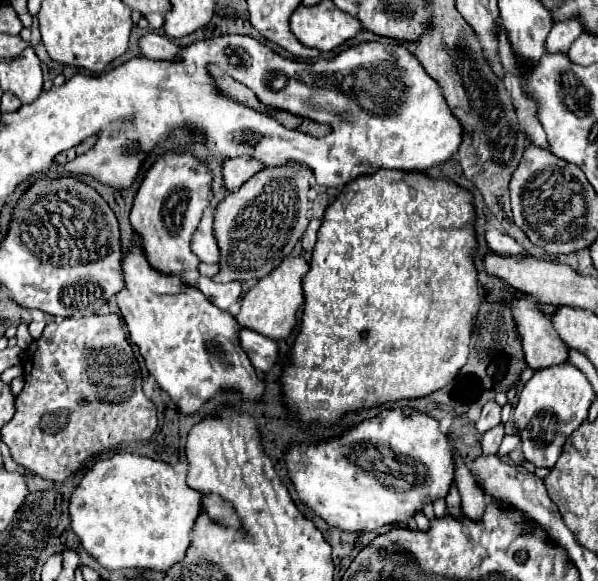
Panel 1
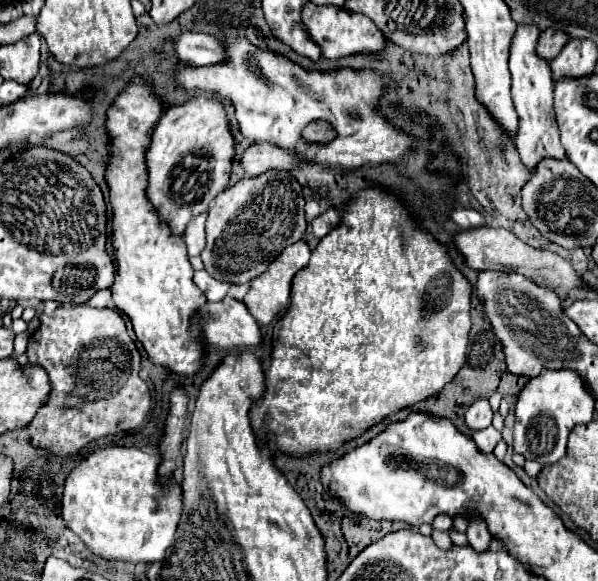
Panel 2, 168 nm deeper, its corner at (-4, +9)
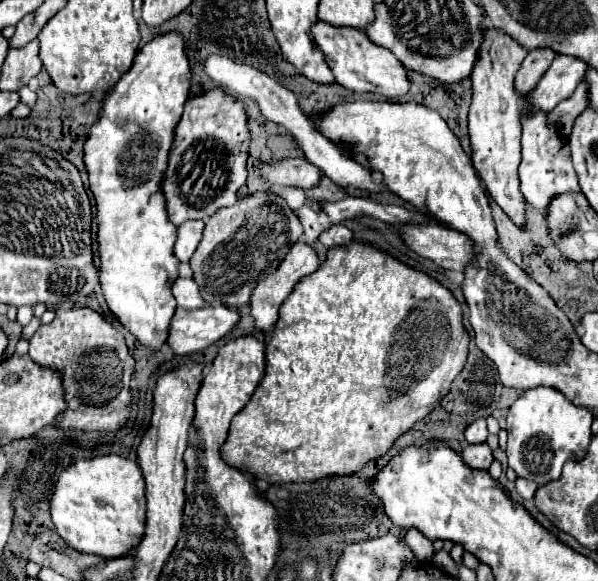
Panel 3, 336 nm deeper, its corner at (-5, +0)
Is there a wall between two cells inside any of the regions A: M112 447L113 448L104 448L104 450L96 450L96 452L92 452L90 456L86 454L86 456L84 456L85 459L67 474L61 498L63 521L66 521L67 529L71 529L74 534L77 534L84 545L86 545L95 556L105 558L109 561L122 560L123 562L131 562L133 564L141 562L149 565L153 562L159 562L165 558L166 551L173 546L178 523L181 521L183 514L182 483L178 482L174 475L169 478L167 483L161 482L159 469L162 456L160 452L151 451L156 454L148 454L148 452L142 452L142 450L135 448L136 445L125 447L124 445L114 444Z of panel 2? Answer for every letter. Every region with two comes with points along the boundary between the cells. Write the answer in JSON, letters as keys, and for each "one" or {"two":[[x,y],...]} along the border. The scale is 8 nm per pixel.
{"A":"one"}

